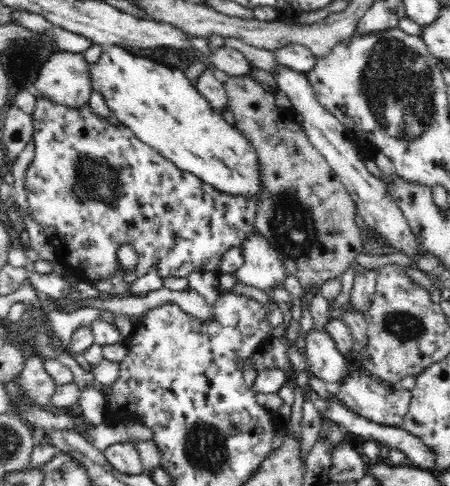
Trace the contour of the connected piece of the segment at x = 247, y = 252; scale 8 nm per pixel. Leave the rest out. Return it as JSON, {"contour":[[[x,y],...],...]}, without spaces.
{"contour":[[[260,232],[241,247],[244,263],[235,271],[236,281],[258,289],[283,288],[288,275],[283,259]]]}

